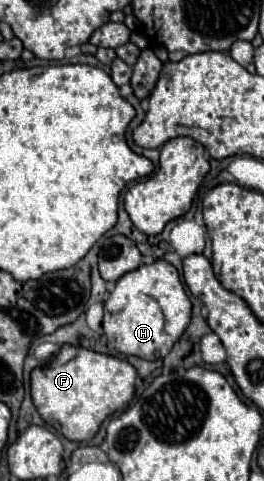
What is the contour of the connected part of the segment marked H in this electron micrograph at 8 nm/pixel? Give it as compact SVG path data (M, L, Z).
M158 259L150 265L142 265L126 275L122 275L116 281L114 291L110 293L110 297L104 301L104 333L108 337L108 345L114 347L116 351L124 353L124 355L136 355L140 359L162 359L170 353L170 349L174 347L174 343L180 339L180 335L184 333L184 329L188 327L192 319L192 303L184 291L184 285L180 281L180 275L176 271L176 267L164 259Z

